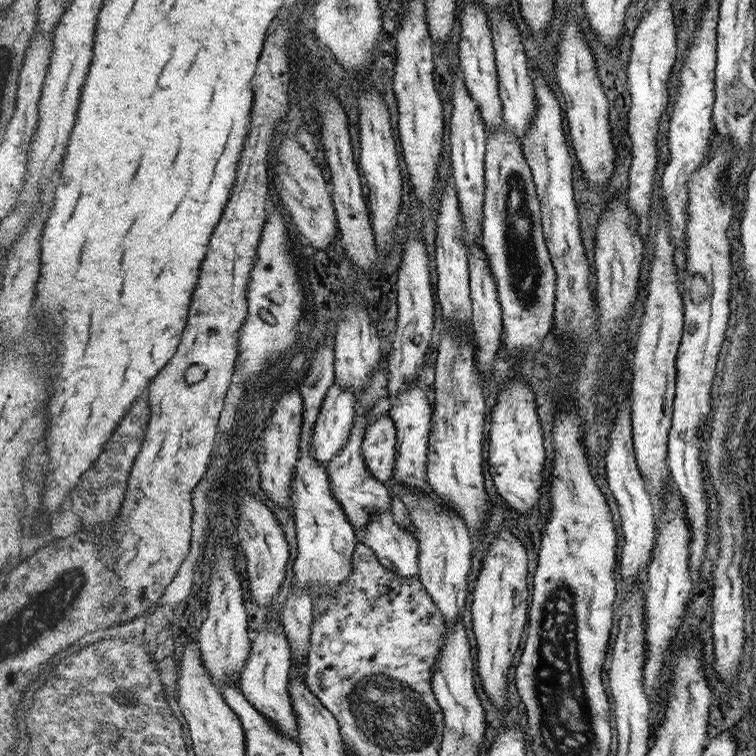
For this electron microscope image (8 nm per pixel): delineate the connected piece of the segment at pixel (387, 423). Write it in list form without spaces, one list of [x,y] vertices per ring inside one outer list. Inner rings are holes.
[[[381,416],[366,428],[361,453],[369,474],[388,484],[393,478],[397,456],[397,427],[393,419]]]

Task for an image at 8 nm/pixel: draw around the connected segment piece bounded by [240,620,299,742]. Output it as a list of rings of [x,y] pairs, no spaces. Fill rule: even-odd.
[[[268,620],[267,628],[258,631],[259,635],[254,641],[251,641],[251,656],[247,660],[246,669],[241,675],[241,691],[245,697],[286,737],[298,740],[299,722],[293,702],[291,701],[291,694],[289,690],[289,674],[291,665],[293,665],[292,647],[289,645],[289,639],[286,638],[285,632],[278,621]]]

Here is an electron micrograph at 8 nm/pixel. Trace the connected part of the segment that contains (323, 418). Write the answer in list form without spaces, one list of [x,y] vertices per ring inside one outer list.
[[[335,382],[329,385],[311,436],[311,455],[327,468],[350,441],[356,402],[351,390]]]

